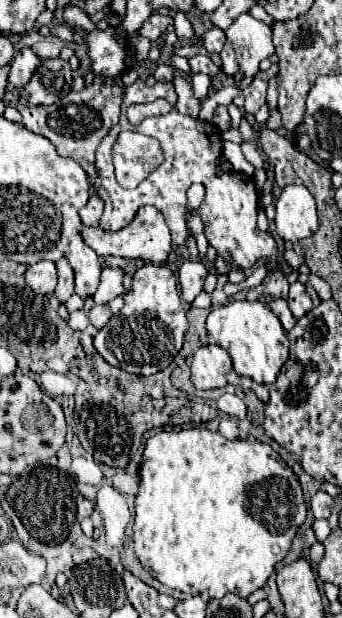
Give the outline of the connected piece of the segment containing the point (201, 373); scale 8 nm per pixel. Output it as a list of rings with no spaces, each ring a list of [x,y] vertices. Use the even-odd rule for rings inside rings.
[[[208,343],[194,353],[192,383],[196,389],[216,389],[226,385],[226,373],[232,371],[232,359],[226,349]]]

